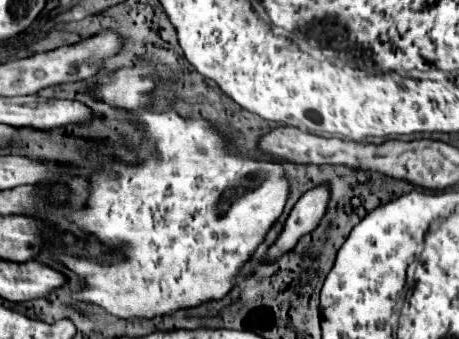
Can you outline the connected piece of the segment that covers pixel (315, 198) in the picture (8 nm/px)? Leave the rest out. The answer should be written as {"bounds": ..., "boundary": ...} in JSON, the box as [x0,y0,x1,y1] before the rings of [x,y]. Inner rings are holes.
{"bounds":[267,182,331,260],"boundary":[[[327,182],[309,188],[293,206],[291,214],[285,220],[283,232],[277,236],[275,244],[269,246],[267,256],[273,260],[281,258],[289,250],[293,250],[293,246],[299,242],[301,236],[313,232],[319,226],[321,218],[325,216],[329,200],[331,200],[331,190]]]}

